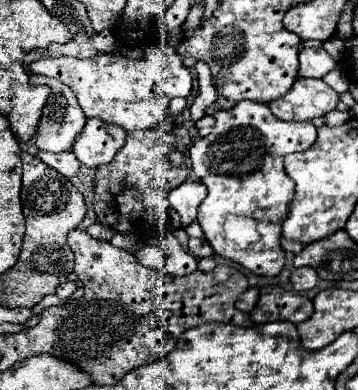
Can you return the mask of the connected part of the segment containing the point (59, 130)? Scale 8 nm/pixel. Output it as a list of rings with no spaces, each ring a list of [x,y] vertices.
[[[37,76],[29,80],[31,84],[47,84],[51,94],[43,108],[43,116],[35,134],[35,144],[39,150],[49,152],[67,152],[73,146],[73,140],[79,136],[87,118],[81,112],[75,94],[61,84],[59,80]]]

